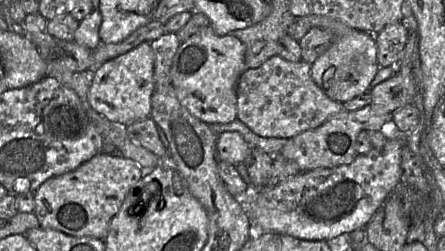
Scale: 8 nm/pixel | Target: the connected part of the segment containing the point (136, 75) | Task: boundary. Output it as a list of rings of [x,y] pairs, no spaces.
[[[142,42],[131,51],[105,62],[90,74],[90,106],[111,122],[129,125],[151,113],[154,86],[154,55],[150,42]]]

